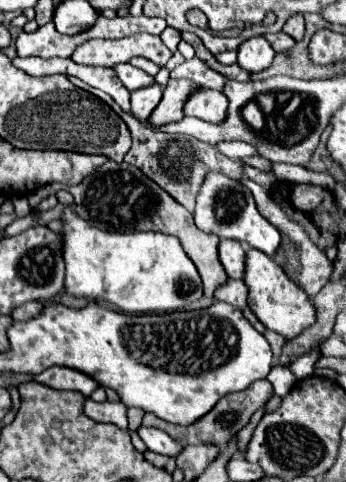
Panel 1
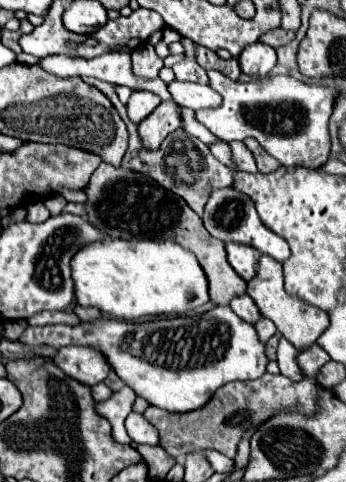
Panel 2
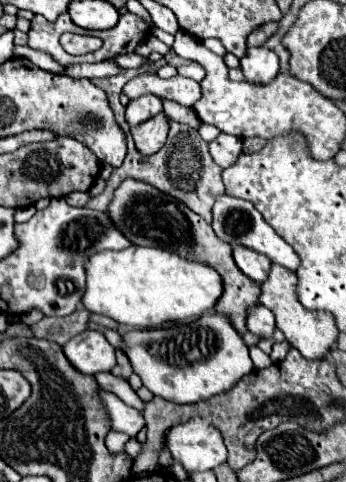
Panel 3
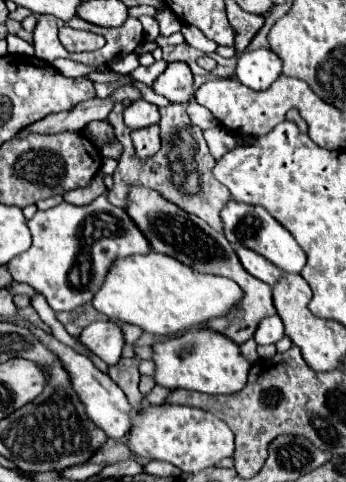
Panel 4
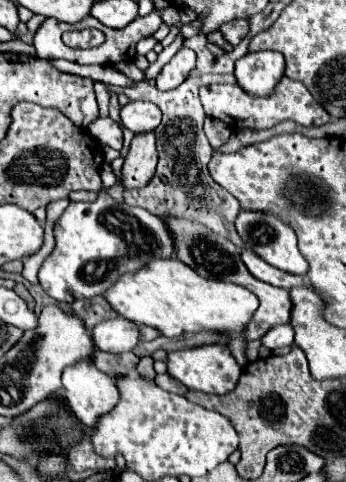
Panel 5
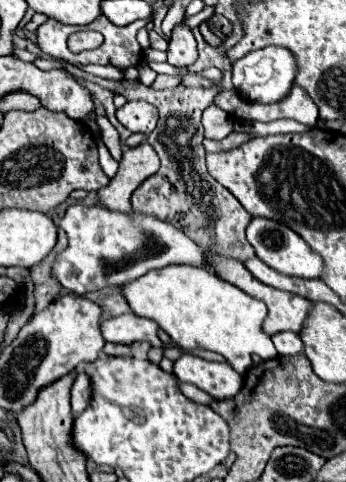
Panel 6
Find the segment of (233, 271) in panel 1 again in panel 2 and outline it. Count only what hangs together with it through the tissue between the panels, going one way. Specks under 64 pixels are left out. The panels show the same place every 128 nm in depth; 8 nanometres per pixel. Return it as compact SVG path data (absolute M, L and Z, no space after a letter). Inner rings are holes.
M226 244L228 262L230 266L248 282L252 276L256 276L256 264L262 254L258 254L254 248L248 248L246 244Z

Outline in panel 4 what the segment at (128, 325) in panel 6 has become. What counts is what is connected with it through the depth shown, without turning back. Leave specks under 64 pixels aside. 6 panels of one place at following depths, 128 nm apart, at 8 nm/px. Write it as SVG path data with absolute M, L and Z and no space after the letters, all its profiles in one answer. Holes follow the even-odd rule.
M94 322L82 330L80 342L110 366L122 356L124 332L114 322Z

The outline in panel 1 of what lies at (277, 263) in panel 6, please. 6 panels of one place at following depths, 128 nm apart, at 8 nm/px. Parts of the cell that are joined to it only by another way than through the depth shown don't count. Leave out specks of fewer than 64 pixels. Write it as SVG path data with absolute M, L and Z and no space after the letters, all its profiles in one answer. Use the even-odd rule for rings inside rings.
M208 172L200 194L196 198L196 210L194 210L194 222L202 232L214 234L218 238L230 238L238 240L242 244L248 244L250 248L262 250L270 258L276 256L282 238L276 226L272 226L256 208L252 192L248 192L246 186L242 186L238 180L230 180L224 174Z

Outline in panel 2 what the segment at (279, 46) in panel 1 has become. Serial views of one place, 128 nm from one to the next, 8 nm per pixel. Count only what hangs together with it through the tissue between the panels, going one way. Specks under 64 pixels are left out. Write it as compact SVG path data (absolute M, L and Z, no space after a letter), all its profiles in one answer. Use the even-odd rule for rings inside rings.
M276 28L276 30L270 30L270 32L266 32L264 36L260 36L260 38L258 38L258 42L268 44L268 46L272 46L272 48L278 48L278 46L288 44L292 38L294 38L294 32L292 32L292 30Z

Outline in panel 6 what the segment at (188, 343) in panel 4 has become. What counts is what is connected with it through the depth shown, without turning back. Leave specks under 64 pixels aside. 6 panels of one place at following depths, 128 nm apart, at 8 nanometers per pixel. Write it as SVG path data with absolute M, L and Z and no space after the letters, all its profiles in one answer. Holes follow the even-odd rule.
M182 354L174 362L174 374L180 382L194 384L216 400L232 398L242 388L242 376L228 362L208 362L194 354Z

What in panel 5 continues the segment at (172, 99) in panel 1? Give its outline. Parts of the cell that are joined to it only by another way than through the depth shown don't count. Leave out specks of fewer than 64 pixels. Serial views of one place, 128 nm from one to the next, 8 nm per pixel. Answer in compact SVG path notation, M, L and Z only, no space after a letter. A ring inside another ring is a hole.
M152 132L136 134L122 166L122 186L124 190L136 190L148 184L154 176L158 164L156 140Z

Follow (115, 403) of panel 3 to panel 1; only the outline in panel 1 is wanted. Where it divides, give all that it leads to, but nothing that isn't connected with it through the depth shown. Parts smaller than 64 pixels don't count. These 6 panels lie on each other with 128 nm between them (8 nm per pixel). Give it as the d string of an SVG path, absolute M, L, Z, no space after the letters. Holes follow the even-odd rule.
M140 426L136 432L142 438L142 442L148 446L148 450L152 450L152 452L166 454L166 456L178 456L178 452L182 450L182 446L178 442L174 442L166 432L162 432L158 428Z

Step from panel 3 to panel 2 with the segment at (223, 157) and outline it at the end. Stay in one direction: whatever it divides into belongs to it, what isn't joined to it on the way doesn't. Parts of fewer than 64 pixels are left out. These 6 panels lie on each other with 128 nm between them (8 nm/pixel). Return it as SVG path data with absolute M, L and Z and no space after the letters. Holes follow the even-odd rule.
M228 142L230 152L232 152L232 162L238 170L246 170L246 172L256 172L256 162L252 152L246 148L244 142Z

